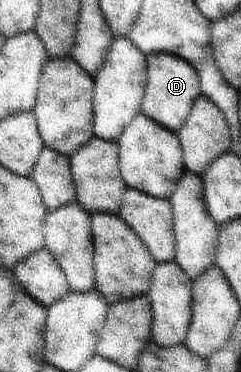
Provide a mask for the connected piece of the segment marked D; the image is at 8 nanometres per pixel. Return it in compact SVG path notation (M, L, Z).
M150 55L150 81L154 83L154 87L150 87L150 95L146 98L148 115L154 115L152 118L158 124L162 123L162 126L166 125L170 127L170 131L178 133L180 127L186 127L186 122L193 113L194 103L200 95L198 73L184 59L178 59L174 55Z

